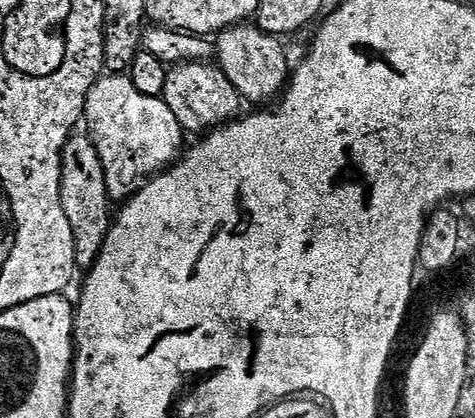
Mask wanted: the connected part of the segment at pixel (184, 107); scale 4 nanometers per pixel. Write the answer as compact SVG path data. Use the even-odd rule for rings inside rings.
M209 60L183 61L169 66L161 98L172 107L172 115L181 123L187 134L202 135L211 129L235 120L243 112L242 96L232 87L232 83L219 69L217 64Z

